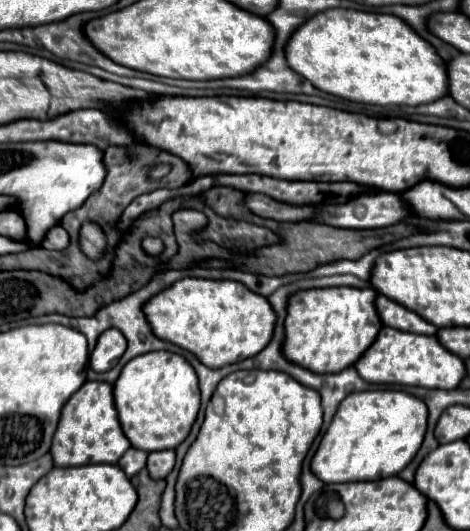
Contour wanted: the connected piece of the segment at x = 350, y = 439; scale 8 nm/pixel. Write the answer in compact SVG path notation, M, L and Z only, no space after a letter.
M400 390L354 392L340 402L332 424L312 458L312 472L322 482L360 482L396 476L416 456L426 432L426 404Z

